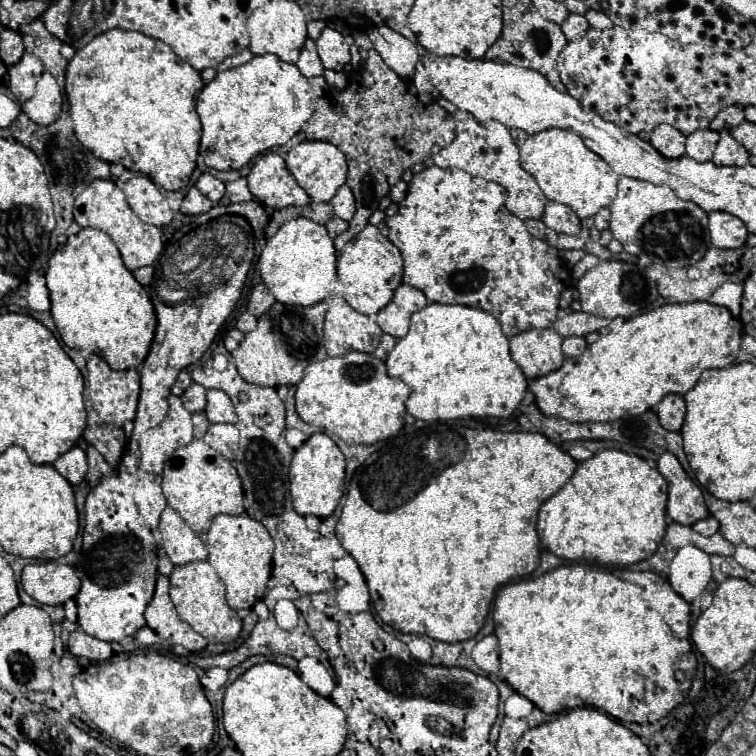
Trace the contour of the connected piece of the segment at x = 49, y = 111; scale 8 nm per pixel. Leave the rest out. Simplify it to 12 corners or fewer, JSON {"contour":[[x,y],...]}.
{"contour":[[41,74],[35,94],[21,104],[37,124],[57,120],[63,94],[55,78]]}

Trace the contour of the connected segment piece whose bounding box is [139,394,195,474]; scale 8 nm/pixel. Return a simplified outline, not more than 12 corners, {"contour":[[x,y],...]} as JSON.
{"contour":[[169,396],[167,418],[143,434],[139,470],[161,474],[193,442],[191,412]]}

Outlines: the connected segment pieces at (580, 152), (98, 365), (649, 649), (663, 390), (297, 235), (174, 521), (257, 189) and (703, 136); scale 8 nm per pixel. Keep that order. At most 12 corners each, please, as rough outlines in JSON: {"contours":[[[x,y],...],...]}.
{"contours":[[[571,130],[521,146],[547,200],[581,220],[617,196],[619,176]],[[93,354],[87,396],[103,422],[135,418],[139,370]],[[557,566],[493,606],[543,712],[651,724],[689,692],[689,604],[657,572]],[[711,302],[631,318],[529,382],[543,416],[637,416],[741,352]],[[285,222],[257,262],[279,302],[313,306],[337,284],[333,238]],[[171,506],[159,532],[173,564],[203,560],[207,546]],[[279,154],[251,168],[251,194],[269,208],[303,206],[309,194]],[[711,128],[687,136],[687,156],[711,160],[721,134]]]}

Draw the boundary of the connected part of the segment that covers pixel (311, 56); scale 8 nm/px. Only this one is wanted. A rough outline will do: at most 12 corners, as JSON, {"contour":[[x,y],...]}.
{"contour":[[307,38],[297,66],[305,78],[325,72],[315,40]]}

